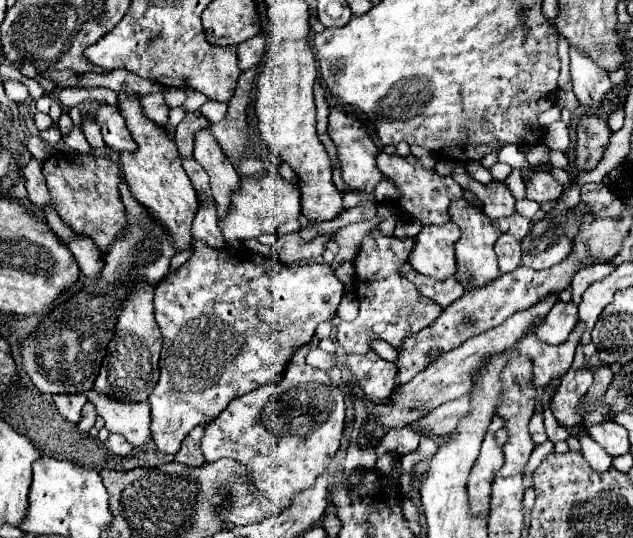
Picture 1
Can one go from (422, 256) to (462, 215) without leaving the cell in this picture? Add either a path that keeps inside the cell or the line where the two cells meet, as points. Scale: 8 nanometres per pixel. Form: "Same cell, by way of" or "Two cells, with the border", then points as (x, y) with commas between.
Two cells, with the border (451, 221), (455, 222), (460, 227), (461, 230), (460, 239), (456, 242), (455, 245), (455, 255), (457, 260), (457, 272), (455, 277)

